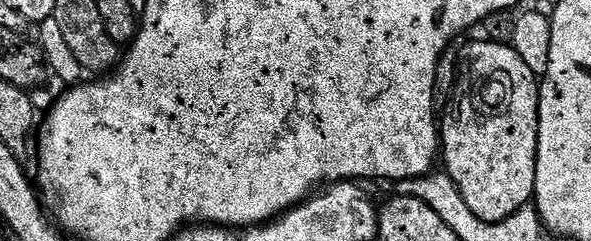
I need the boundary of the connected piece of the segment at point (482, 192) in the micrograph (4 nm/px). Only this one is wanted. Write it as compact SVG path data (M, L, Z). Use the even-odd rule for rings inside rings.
M479 39L479 44L474 44L470 49L464 52L464 59L460 64L458 74L457 91L453 95L452 103L449 105L446 117L440 120L440 160L444 165L446 175L452 178L452 182L456 182L456 186L460 190L460 194L464 198L464 202L468 202L468 210L472 210L472 214L476 214L476 218L480 218L489 224L499 224L508 218L512 218L512 214L516 214L520 209L527 207L534 199L534 187L536 186L536 158L538 157L538 90L540 87L539 77L532 74L532 70L528 70L527 63L524 58L520 58L520 54L516 54L516 50L509 44L494 44L488 39Z

